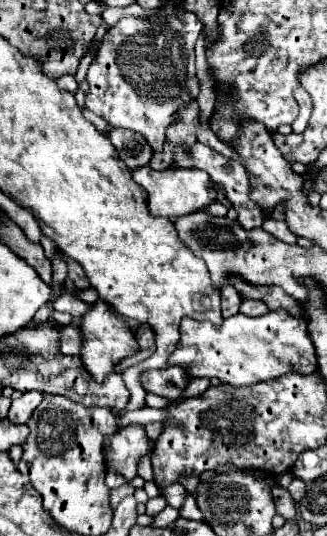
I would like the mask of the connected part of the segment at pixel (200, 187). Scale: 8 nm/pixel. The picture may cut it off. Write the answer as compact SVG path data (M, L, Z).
M141 166L141 168L133 170L133 180L147 190L147 194L149 194L147 208L149 208L151 216L179 218L185 214L201 212L213 202L219 202L225 208L231 208L231 202L223 194L217 194L211 188L211 178L203 170L161 170L159 172L159 170L153 170L151 166Z

